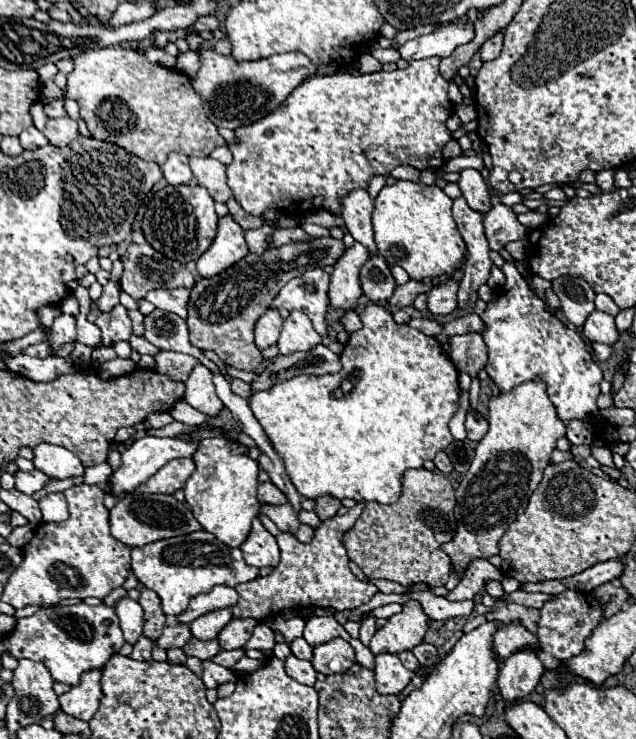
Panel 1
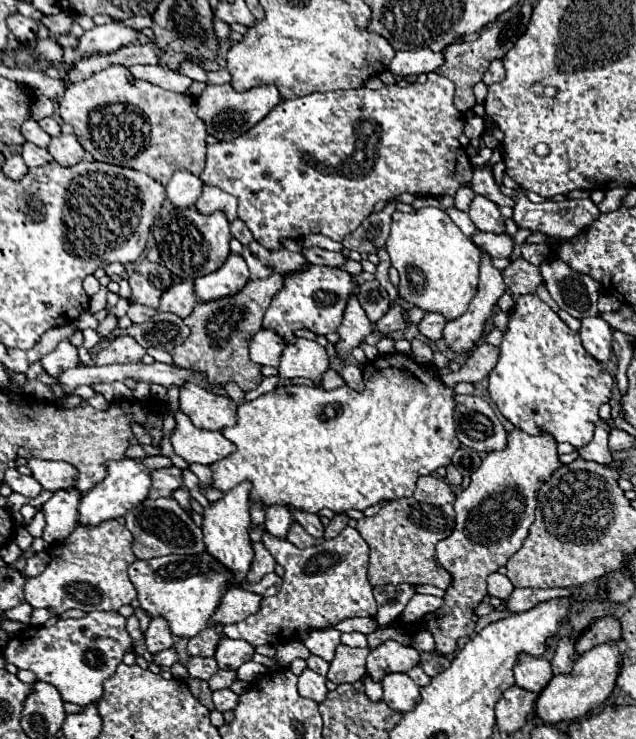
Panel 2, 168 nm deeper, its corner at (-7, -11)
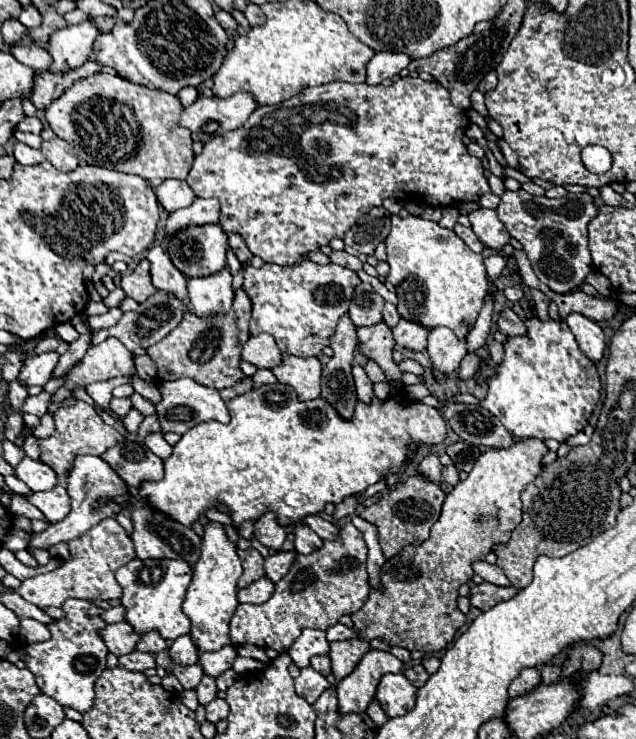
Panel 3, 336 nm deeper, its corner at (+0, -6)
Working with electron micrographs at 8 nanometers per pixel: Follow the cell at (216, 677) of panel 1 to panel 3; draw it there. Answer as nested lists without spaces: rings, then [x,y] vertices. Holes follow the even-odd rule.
[[[215,698],[205,708],[207,708],[207,720],[211,720],[211,722],[219,722],[221,718],[227,718],[227,714],[229,714],[229,704],[223,698]]]

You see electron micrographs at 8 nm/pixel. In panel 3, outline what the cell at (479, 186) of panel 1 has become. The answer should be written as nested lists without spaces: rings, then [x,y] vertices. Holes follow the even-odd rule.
[[[477,208],[469,212],[469,222],[471,222],[473,232],[479,236],[479,240],[491,250],[501,250],[511,238],[503,222],[497,218],[495,210]]]

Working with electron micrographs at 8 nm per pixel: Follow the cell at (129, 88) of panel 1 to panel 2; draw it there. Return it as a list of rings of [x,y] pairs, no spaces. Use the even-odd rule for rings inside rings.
[[[112,65],[100,71],[98,75],[68,87],[62,99],[58,101],[58,113],[64,123],[72,125],[78,143],[96,161],[142,171],[162,185],[170,181],[174,171],[184,169],[192,175],[200,175],[200,171],[204,169],[208,133],[204,131],[204,123],[196,119],[196,101],[188,95],[172,93],[154,83],[134,79],[126,67]]]

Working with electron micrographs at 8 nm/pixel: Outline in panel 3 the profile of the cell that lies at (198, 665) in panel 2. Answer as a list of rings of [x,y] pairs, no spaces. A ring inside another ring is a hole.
[[[199,664],[193,666],[173,666],[173,674],[179,678],[183,688],[197,688],[203,678],[203,670]]]

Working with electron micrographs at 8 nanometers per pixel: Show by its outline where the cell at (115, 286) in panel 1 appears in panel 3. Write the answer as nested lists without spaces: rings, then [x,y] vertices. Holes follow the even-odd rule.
[[[87,330],[87,332],[81,334],[75,342],[71,342],[69,350],[67,350],[65,354],[61,354],[61,358],[59,358],[59,362],[57,362],[55,370],[53,370],[53,378],[61,376],[69,366],[77,364],[77,362],[85,356],[85,352],[87,352],[89,346],[91,346],[91,338],[93,338],[93,334],[95,334],[95,330]]]

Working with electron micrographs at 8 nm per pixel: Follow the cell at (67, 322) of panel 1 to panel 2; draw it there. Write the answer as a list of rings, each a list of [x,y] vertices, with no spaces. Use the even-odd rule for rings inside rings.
[[[62,341],[62,343],[58,343],[58,347],[52,353],[48,353],[40,359],[40,365],[44,367],[44,371],[50,377],[56,377],[56,375],[64,373],[66,369],[78,365],[78,351],[68,341]]]

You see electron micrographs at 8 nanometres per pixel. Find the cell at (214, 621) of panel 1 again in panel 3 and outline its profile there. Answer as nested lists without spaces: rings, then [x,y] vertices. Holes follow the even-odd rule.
[[[189,634],[173,640],[169,646],[169,654],[175,664],[187,666],[187,664],[197,664],[197,660],[199,660],[199,650],[197,650],[197,646],[193,646],[193,638],[189,638]]]

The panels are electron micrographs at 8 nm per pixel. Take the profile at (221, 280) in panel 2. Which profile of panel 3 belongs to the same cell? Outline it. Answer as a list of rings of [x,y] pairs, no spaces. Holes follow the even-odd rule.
[[[223,268],[221,272],[211,276],[189,278],[187,290],[189,290],[191,310],[199,316],[229,312],[233,302],[231,282],[233,282],[233,276],[229,268]]]

